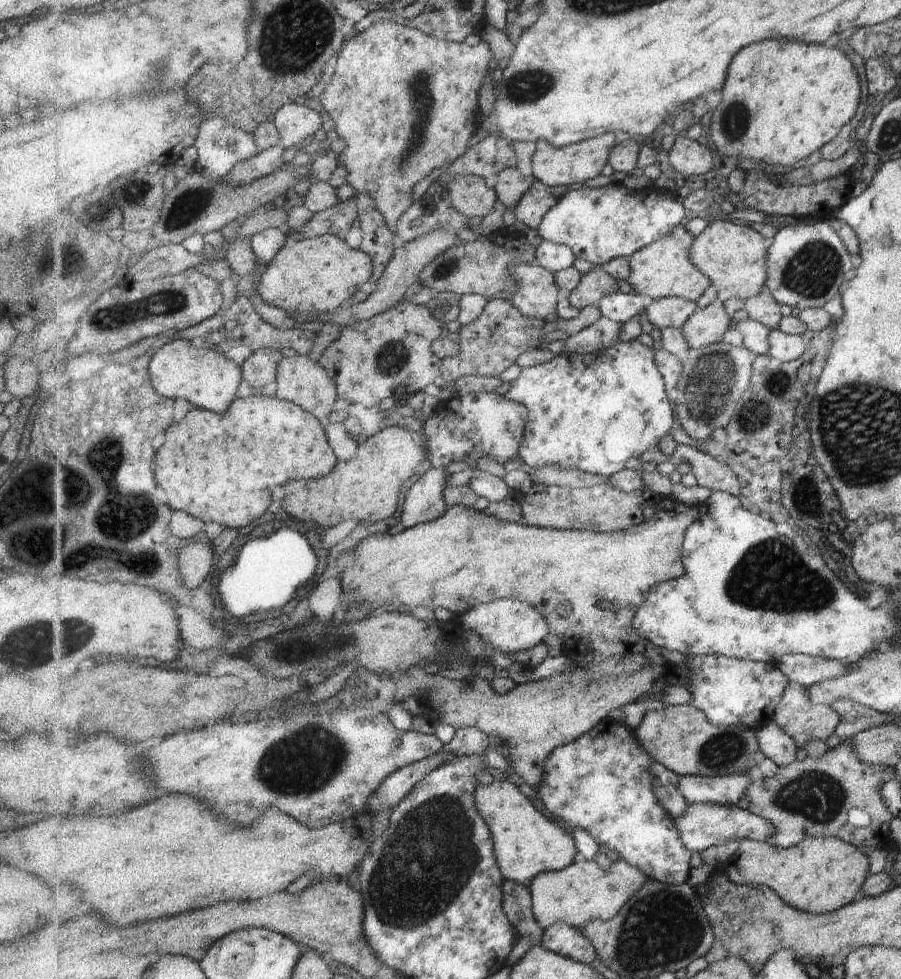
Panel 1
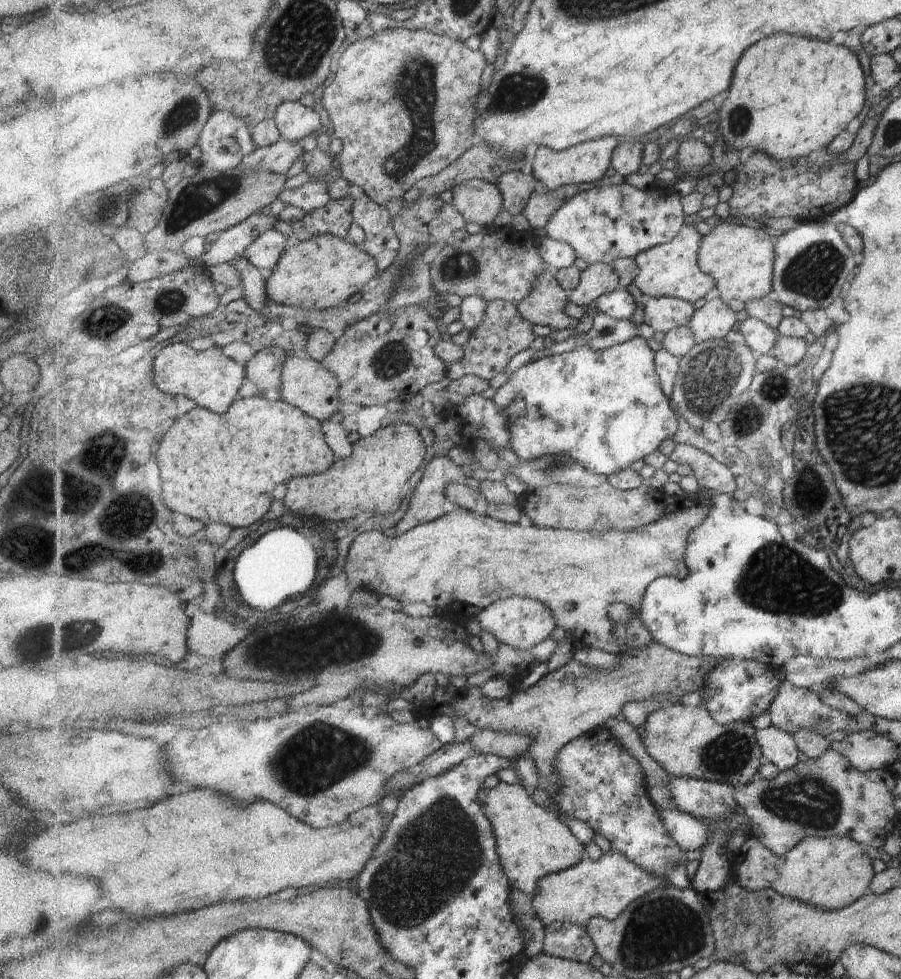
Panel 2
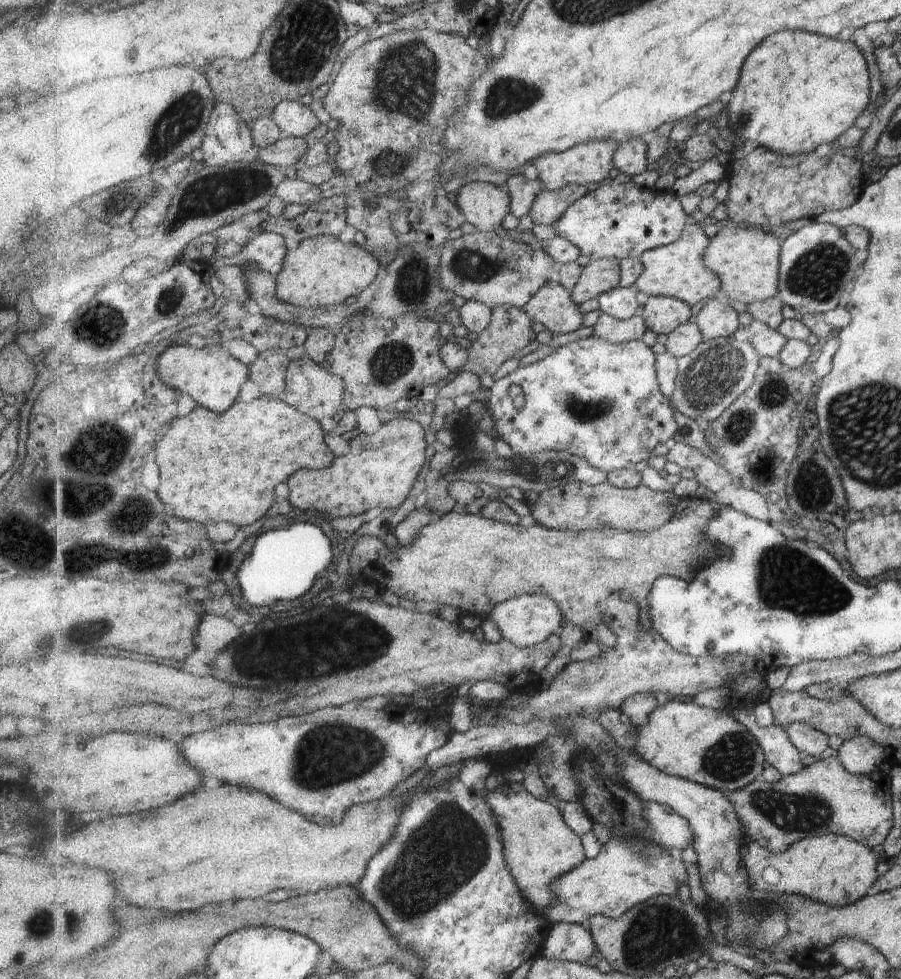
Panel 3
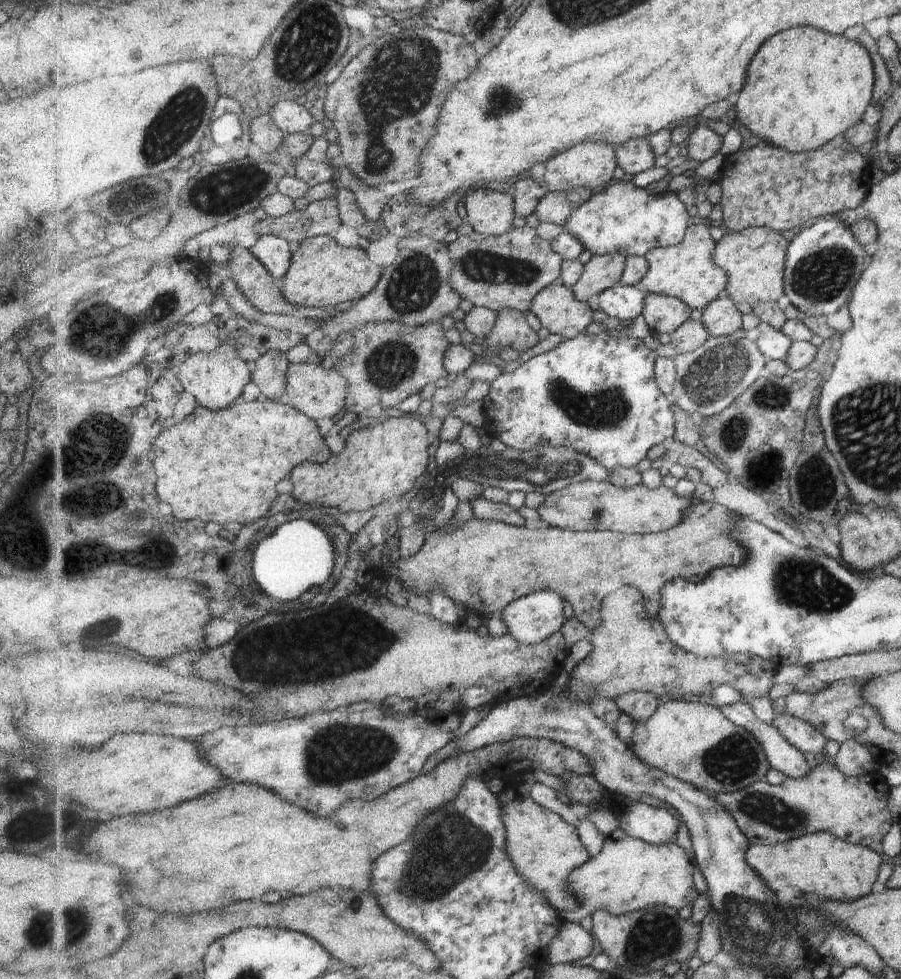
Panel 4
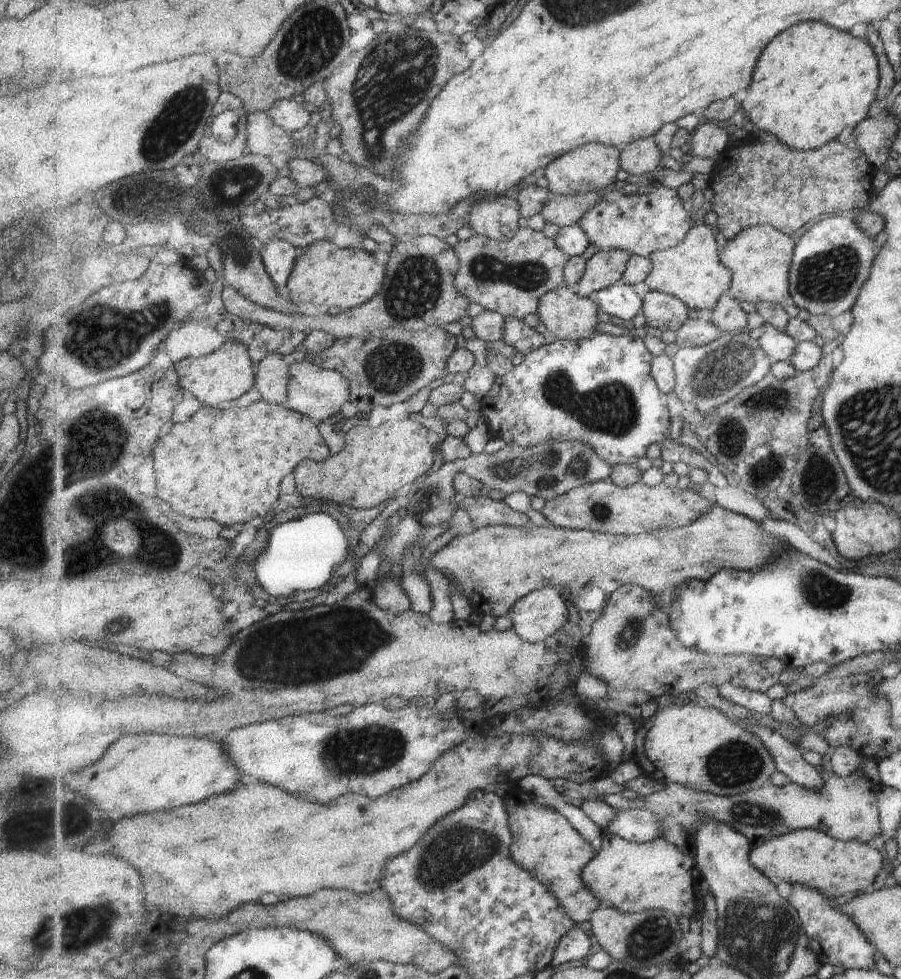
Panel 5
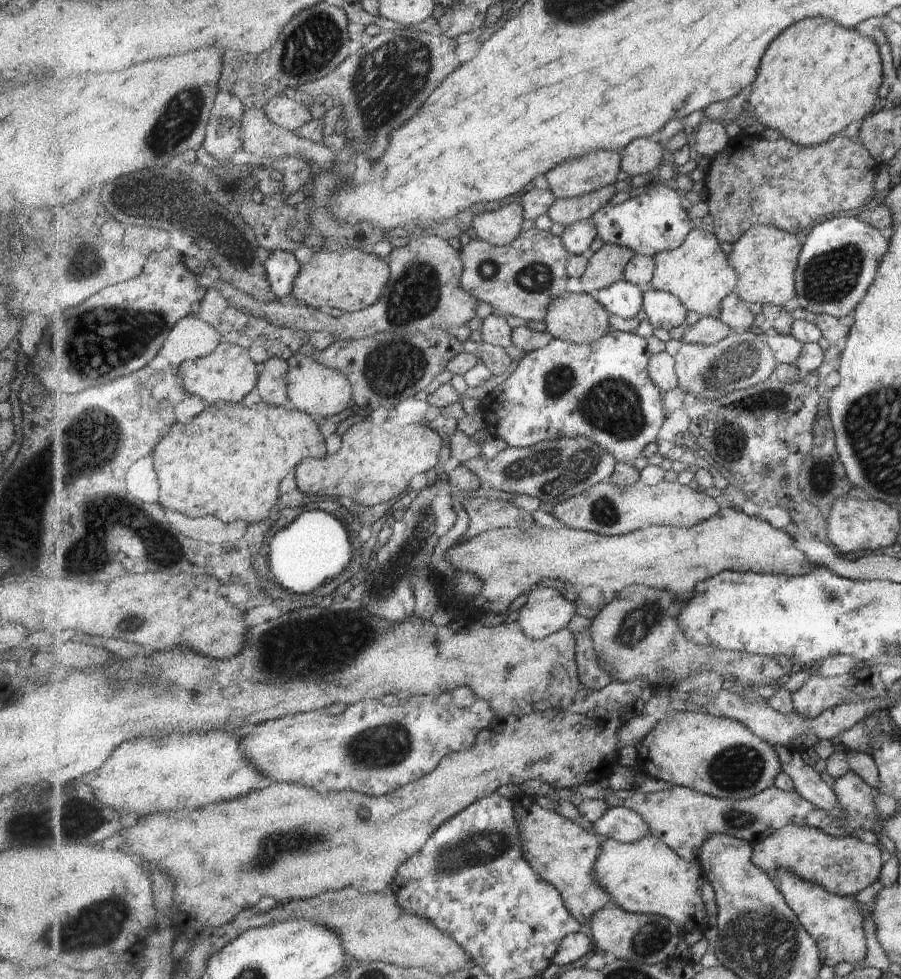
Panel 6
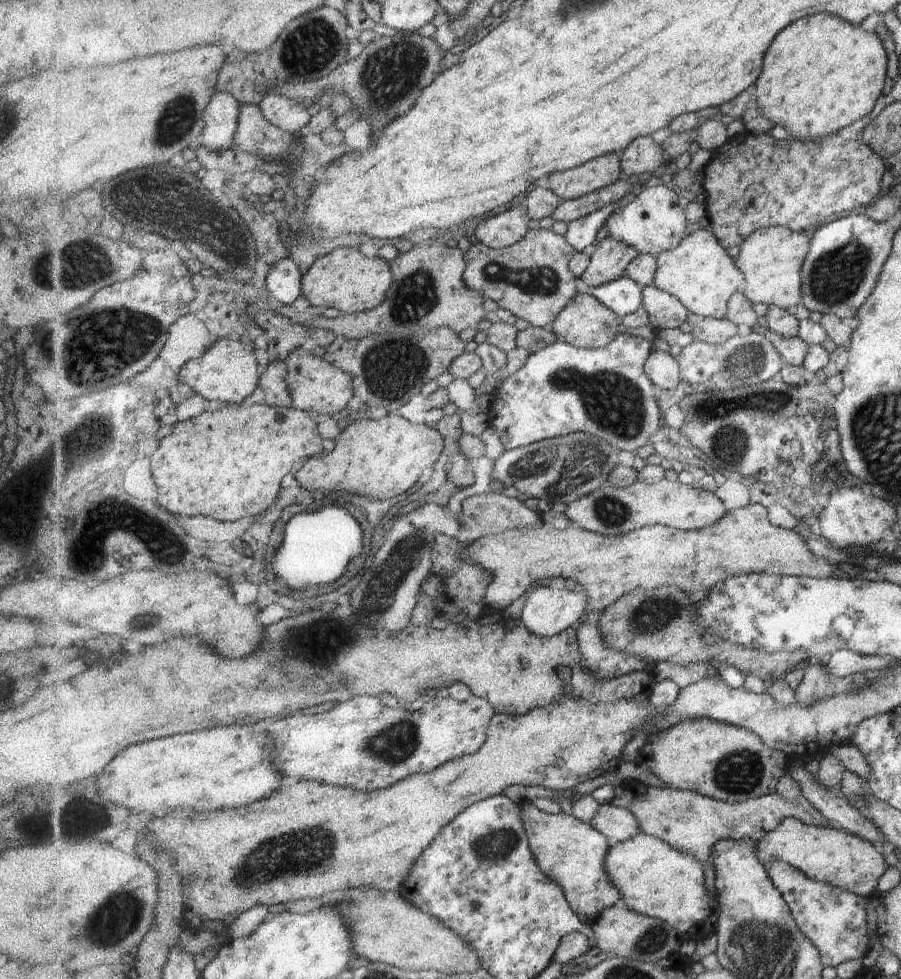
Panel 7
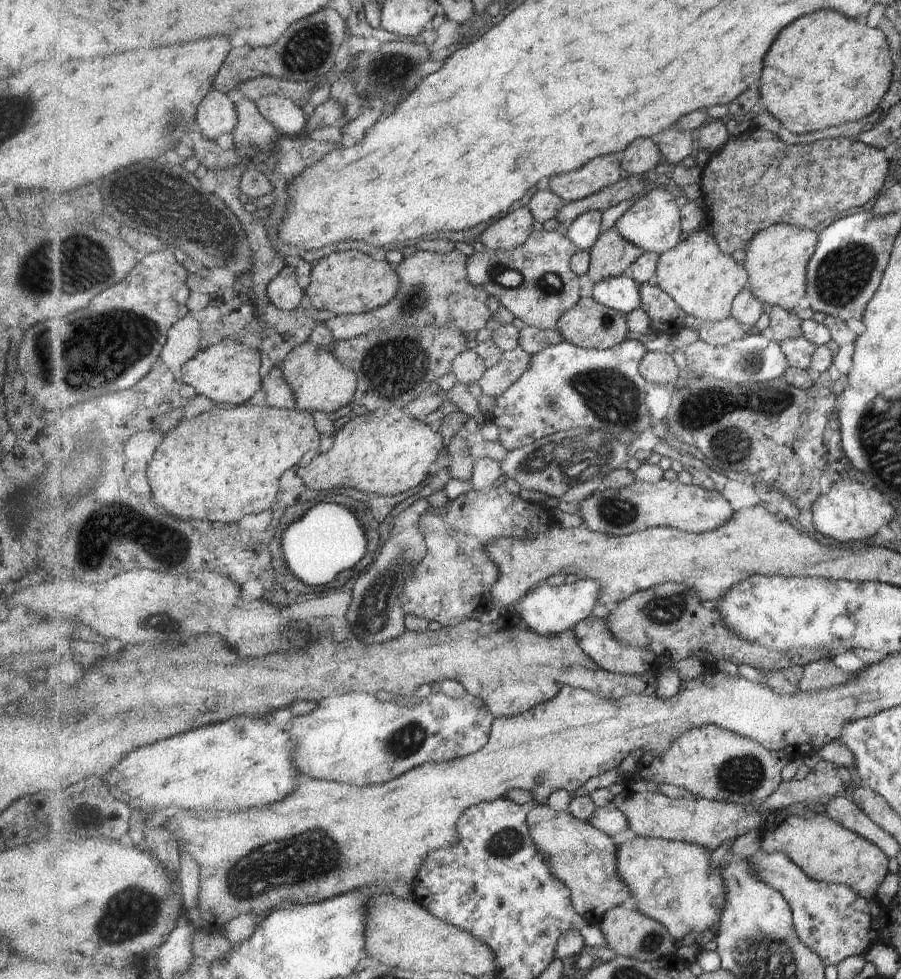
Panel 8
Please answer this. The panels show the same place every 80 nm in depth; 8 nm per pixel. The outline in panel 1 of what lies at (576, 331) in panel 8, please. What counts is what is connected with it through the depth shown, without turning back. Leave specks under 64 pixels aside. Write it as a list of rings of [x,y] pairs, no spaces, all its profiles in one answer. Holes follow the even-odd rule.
[[[521,263],[513,270],[518,280],[518,291],[512,302],[529,318],[543,322],[557,320],[557,294],[559,285],[556,274],[546,267],[531,263]]]

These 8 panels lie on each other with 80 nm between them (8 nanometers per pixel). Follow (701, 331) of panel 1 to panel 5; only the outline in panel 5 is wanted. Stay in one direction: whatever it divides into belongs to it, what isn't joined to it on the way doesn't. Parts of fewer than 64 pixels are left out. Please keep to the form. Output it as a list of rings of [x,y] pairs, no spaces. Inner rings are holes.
[[[725,293],[719,299],[718,305],[705,315],[707,320],[722,330],[723,334],[741,331],[741,328],[747,328],[749,324],[749,316],[741,308],[741,301],[729,293]]]

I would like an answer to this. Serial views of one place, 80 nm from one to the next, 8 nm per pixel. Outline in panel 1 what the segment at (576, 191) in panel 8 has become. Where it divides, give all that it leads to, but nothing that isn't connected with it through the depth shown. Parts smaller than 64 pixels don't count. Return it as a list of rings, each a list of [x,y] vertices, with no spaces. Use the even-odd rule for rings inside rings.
[[[607,133],[564,147],[553,146],[547,139],[539,139],[535,143],[536,151],[531,157],[533,176],[546,185],[556,187],[571,186],[575,182],[583,183],[585,180],[597,178],[603,165],[609,162],[610,150],[617,144],[617,138],[615,134]]]

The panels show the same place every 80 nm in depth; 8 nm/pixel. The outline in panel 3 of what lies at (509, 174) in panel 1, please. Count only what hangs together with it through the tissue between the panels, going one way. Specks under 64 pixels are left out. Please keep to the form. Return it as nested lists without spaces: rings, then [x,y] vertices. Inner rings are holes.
[[[522,174],[509,177],[503,187],[511,198],[511,213],[519,219],[531,214],[535,200],[546,190],[538,178],[529,180]]]

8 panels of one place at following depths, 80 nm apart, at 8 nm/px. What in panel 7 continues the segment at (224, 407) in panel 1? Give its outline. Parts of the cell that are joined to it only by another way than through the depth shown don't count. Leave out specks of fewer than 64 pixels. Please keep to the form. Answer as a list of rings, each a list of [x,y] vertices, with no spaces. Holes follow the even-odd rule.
[[[218,339],[201,357],[186,362],[178,372],[180,380],[188,384],[194,394],[199,393],[207,400],[241,405],[260,386],[261,366],[255,354],[255,347],[230,339]]]

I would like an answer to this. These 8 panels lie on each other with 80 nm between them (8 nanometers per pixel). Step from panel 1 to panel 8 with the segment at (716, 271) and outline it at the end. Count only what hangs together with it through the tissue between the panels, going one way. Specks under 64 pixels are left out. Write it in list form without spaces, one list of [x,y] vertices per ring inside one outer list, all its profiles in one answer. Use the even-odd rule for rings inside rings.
[[[778,224],[757,233],[744,250],[743,266],[750,276],[749,290],[771,307],[779,305],[792,311],[808,294],[808,266],[819,244],[818,232]]]

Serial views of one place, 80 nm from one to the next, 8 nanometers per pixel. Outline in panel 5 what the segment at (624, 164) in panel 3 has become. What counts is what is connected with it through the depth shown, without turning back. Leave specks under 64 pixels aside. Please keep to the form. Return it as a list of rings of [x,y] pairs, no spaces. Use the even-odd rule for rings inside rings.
[[[652,138],[632,142],[620,151],[620,163],[628,174],[649,174],[662,166],[660,148]]]

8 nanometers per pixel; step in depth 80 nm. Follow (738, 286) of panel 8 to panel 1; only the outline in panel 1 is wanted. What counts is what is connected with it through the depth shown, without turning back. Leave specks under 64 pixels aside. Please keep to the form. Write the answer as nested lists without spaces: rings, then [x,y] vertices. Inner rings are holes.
[[[679,225],[666,237],[652,242],[649,246],[638,250],[629,258],[631,274],[627,282],[638,293],[649,295],[653,300],[667,297],[683,297],[697,302],[705,290],[712,285],[710,278],[703,274],[691,260],[690,248],[696,238]]]

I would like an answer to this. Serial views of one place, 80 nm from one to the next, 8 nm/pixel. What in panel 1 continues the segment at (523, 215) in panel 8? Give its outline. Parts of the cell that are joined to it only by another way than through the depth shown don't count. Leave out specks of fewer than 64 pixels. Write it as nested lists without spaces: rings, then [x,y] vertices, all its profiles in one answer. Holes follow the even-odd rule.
[[[459,175],[449,179],[446,186],[450,203],[469,218],[487,216],[499,199],[497,191],[485,184],[482,175]]]

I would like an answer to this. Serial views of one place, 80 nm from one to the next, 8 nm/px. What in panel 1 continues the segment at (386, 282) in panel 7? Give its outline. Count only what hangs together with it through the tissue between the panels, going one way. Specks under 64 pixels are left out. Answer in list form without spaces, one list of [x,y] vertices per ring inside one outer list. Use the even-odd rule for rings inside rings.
[[[321,235],[312,239],[287,239],[286,245],[268,264],[258,284],[258,294],[265,302],[299,314],[329,314],[347,298],[357,294],[374,273],[371,255],[347,246],[335,235]]]

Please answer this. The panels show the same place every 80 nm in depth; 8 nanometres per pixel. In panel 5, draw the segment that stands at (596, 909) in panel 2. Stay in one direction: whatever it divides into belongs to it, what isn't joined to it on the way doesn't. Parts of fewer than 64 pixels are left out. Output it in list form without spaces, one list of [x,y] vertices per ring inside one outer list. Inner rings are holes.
[[[604,833],[601,847],[583,869],[585,886],[602,905],[622,913],[640,913],[649,909],[671,911],[679,920],[698,917],[703,912],[706,882],[695,859],[665,838],[648,843],[631,842],[622,836]]]

